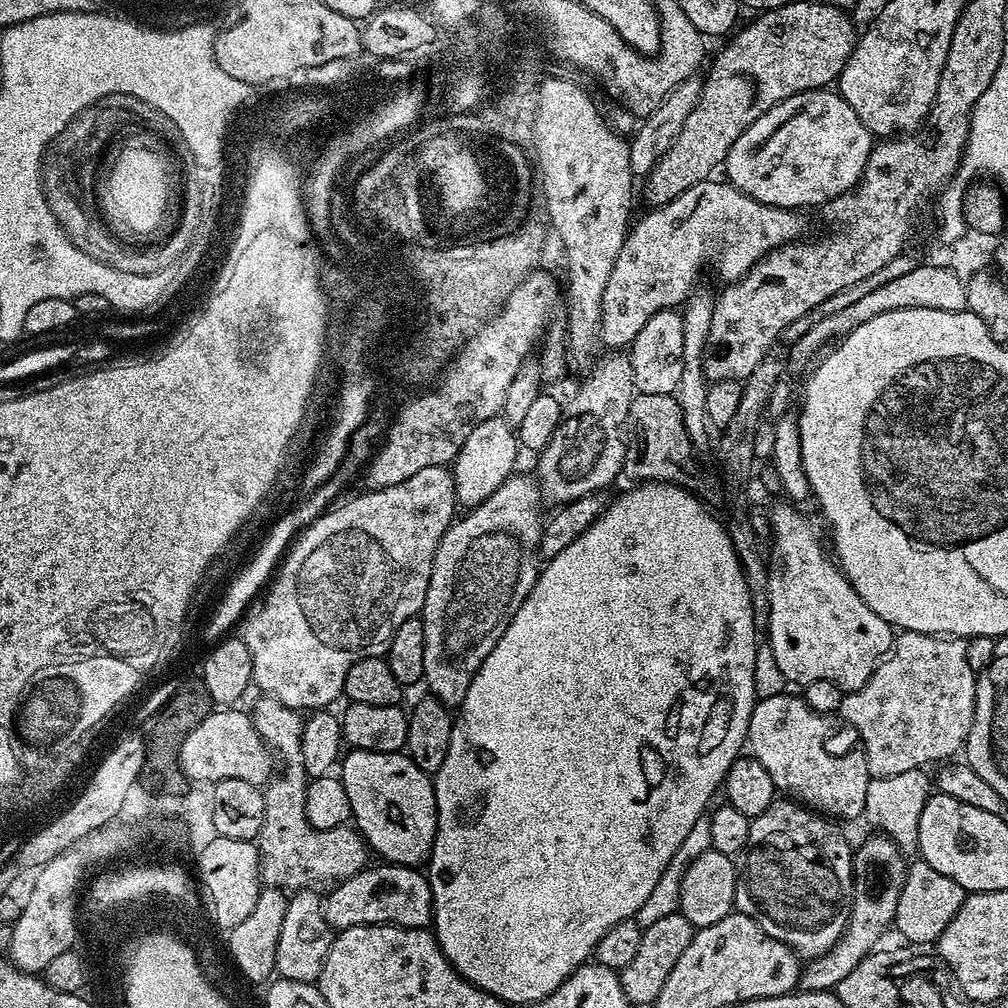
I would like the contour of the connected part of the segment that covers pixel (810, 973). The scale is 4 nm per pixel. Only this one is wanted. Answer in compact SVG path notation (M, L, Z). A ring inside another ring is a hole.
M872 834L869 840L864 840L852 854L852 894L848 910L848 924L844 932L830 946L830 950L823 952L821 956L811 957L800 969L801 992L826 992L835 990L838 982L862 962L871 952L877 951L880 939L887 928L893 927L898 910L898 898L902 890L902 882L906 878L905 853L899 845L889 836Z

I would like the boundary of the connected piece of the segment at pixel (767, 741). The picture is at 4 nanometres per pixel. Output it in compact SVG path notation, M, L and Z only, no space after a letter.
M768 694L757 699L754 710L750 714L750 726L746 741L747 751L774 778L777 793L791 798L795 803L811 808L813 812L825 817L840 820L852 820L855 816L863 817L866 806L866 790L873 780L868 772L866 754L863 750L844 752L835 756L828 752L824 745L824 735L828 732L825 713L815 712L799 695L784 696L785 694Z

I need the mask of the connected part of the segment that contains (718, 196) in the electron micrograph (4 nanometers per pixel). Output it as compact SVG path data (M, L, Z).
M716 179L690 186L686 194L653 207L628 228L600 303L603 343L623 349L656 312L683 305L697 287L696 279L707 260L712 259L724 282L741 280L766 254L803 237L804 220L799 211L766 206Z

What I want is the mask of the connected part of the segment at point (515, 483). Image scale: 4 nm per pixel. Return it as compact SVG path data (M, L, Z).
M531 475L528 476L509 476L498 490L494 490L494 494L490 494L490 498L486 498L486 502L465 511L464 517L461 515L452 523L438 542L430 570L430 586L426 586L424 607L419 614L426 638L426 654L422 658L423 683L428 684L427 691L449 710L459 709L466 698L466 690L470 690L470 682L474 682L474 674L478 674L482 662L486 662L486 654L498 646L498 638L506 634L506 626L510 626L512 616L518 614L518 606L526 602L540 576L540 539L546 516L540 513L540 485Z

